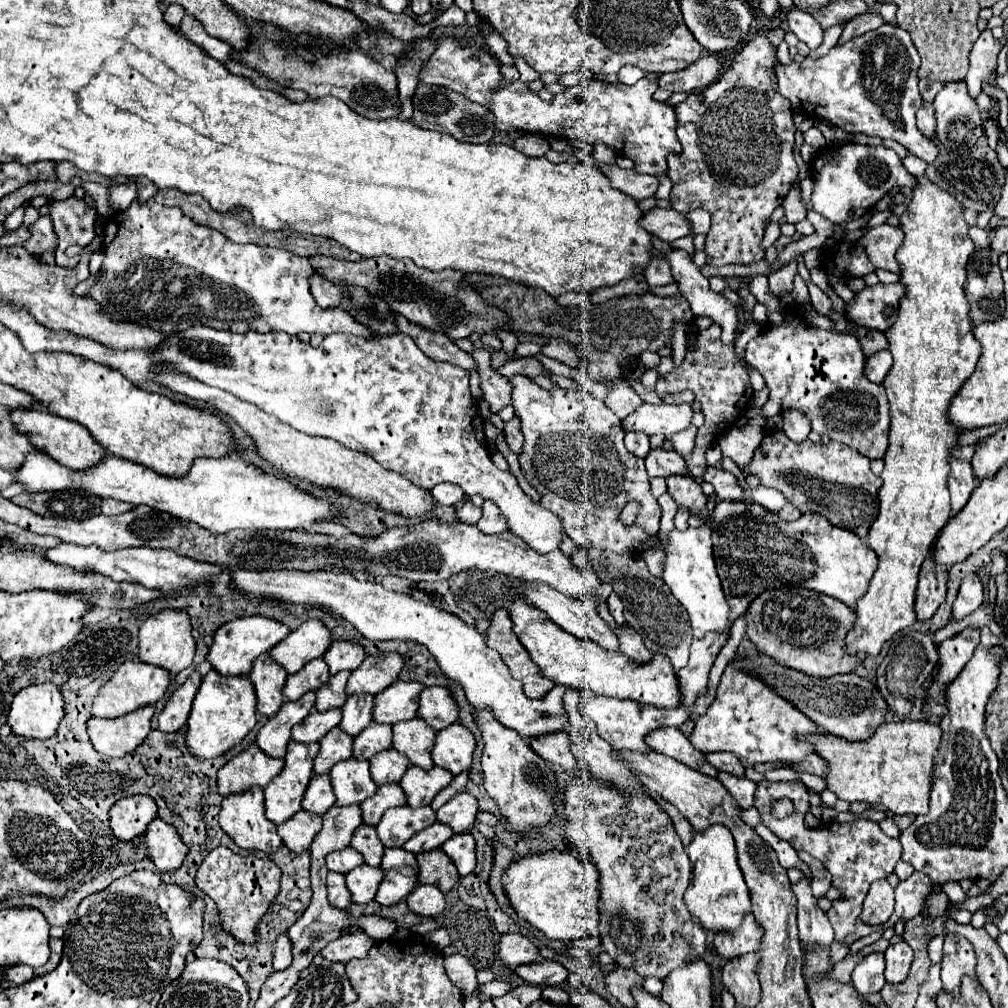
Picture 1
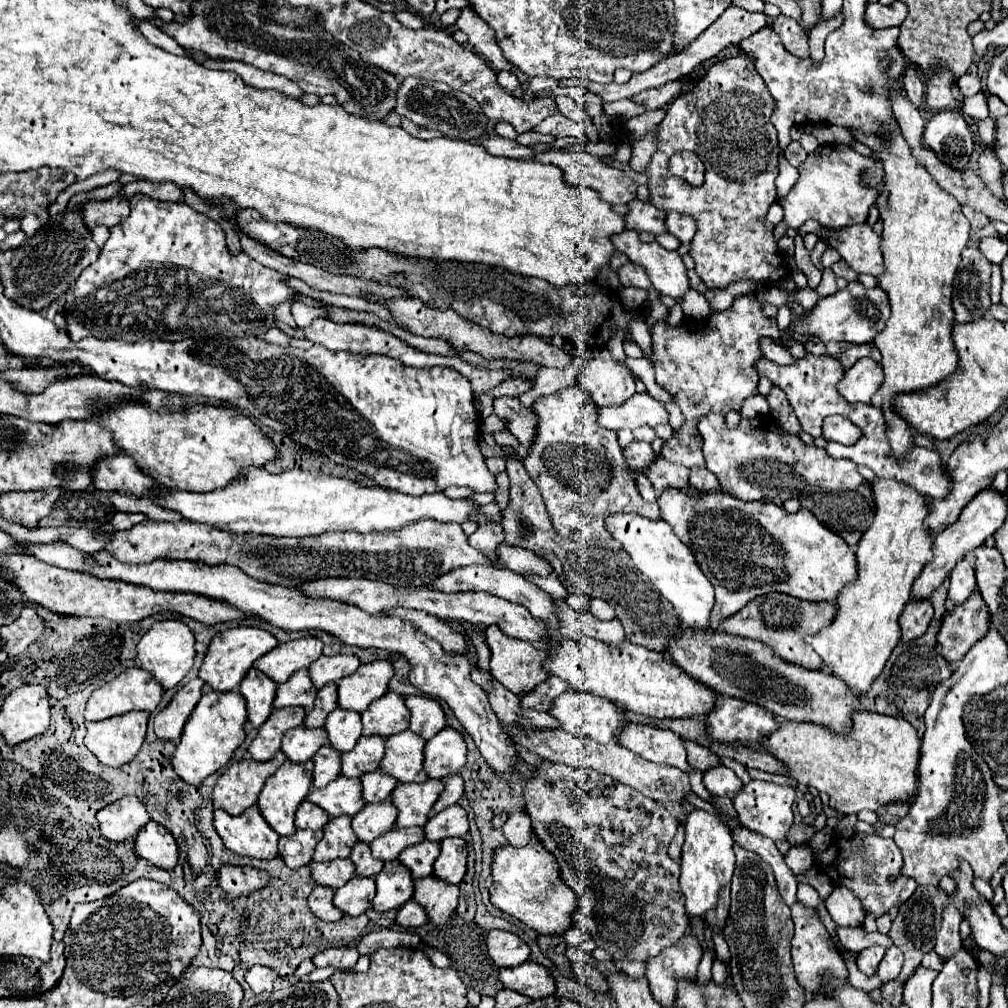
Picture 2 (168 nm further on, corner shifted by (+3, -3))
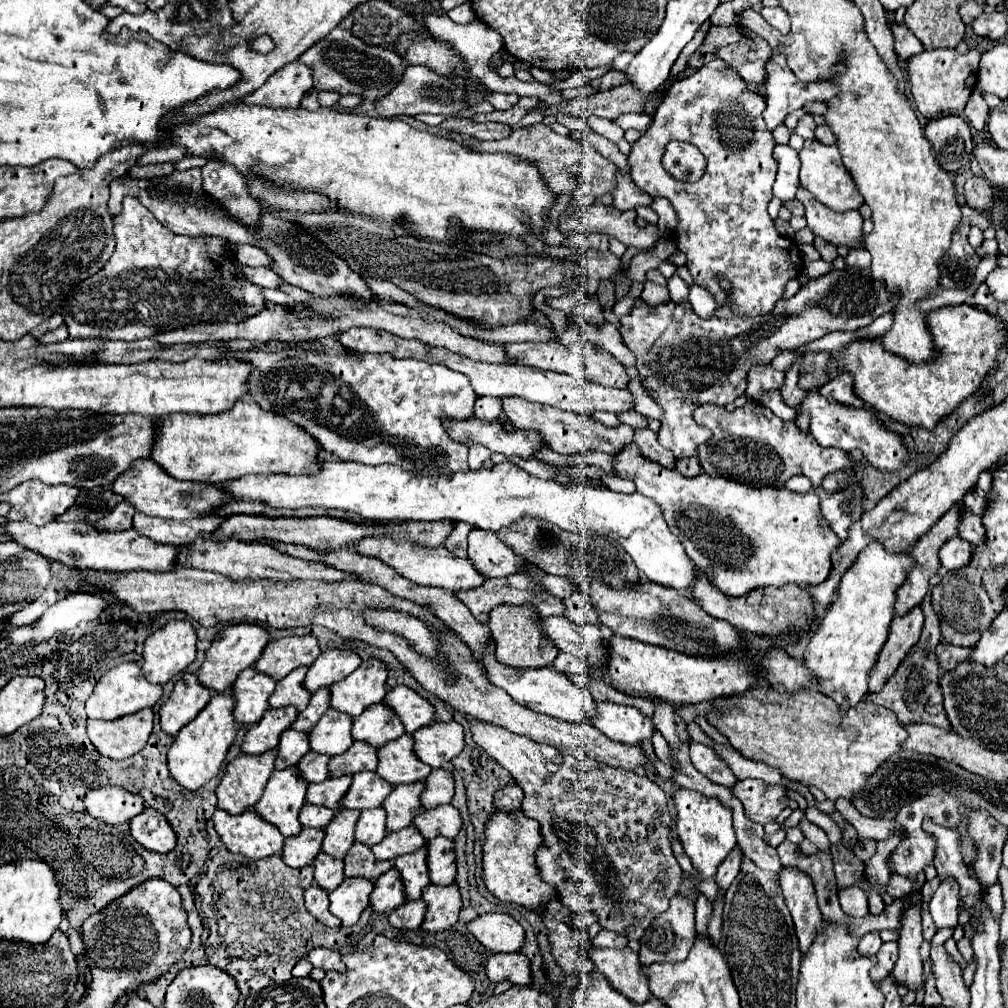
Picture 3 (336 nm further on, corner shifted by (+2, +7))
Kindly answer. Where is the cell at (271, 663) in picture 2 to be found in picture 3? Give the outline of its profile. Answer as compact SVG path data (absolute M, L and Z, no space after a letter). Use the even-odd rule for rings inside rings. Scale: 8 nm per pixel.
M314 634L286 636L270 640L260 660L254 664L258 672L272 676L276 682L288 676L298 666L310 666L320 654L320 646Z

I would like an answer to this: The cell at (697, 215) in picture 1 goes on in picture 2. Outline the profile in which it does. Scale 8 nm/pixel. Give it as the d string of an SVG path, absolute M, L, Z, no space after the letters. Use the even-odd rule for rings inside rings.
M667 212L665 226L667 226L667 232L673 234L681 242L691 242L691 238L695 234L695 220L685 214L679 214L679 212Z

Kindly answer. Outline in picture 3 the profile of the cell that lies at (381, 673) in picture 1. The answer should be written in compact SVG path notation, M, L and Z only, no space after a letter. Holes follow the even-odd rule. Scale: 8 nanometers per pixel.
M370 658L362 662L350 676L330 686L332 706L350 716L358 716L374 702L382 702L386 696L386 666L382 660Z

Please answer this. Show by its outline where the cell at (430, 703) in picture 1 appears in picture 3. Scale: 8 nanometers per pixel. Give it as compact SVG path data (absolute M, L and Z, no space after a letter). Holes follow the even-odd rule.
M396 686L386 694L384 702L394 708L394 712L400 716L404 724L404 730L410 734L434 722L436 708L412 688Z

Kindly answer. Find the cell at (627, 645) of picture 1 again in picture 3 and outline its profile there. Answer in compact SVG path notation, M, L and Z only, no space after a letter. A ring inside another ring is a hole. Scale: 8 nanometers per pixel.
M514 574L514 576L506 576L506 578L490 578L486 584L482 584L482 588L474 588L470 592L456 592L456 596L470 608L470 612L474 614L474 618L478 622L488 622L490 610L498 604L516 604L516 606L530 604L536 608L536 612L540 616L552 616L552 614L564 614L566 612L566 606L560 598L552 596L540 582L532 580L526 574Z

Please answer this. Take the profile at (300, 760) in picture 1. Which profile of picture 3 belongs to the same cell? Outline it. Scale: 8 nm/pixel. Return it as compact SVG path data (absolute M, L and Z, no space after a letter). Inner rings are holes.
M298 766L274 770L254 810L266 822L274 824L284 836L296 836L302 830L298 812L304 804L306 788L308 782L302 778Z

